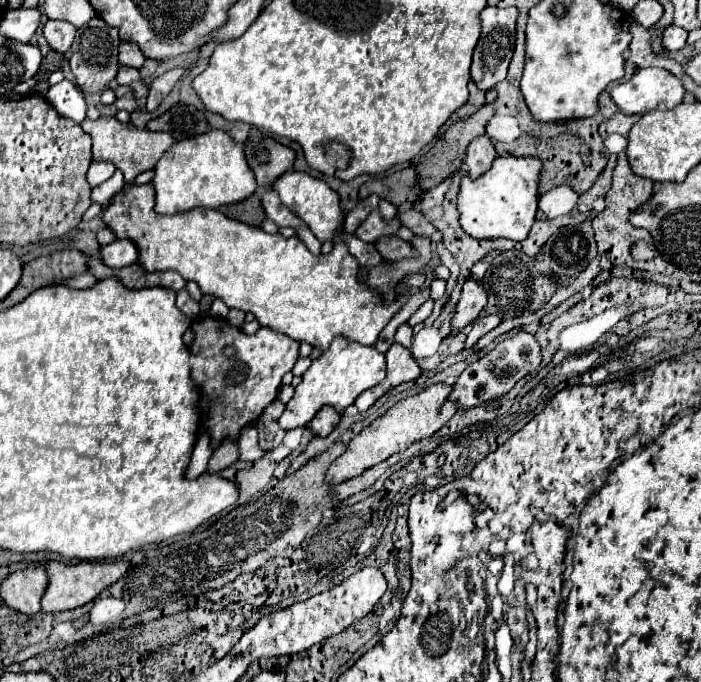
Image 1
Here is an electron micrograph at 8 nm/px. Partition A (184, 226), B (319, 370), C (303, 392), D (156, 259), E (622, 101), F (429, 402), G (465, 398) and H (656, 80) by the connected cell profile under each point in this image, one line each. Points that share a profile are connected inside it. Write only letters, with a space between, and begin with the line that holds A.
A D
B C
E H
F
G

